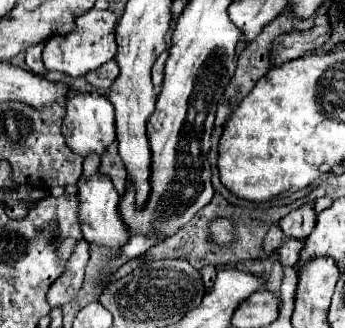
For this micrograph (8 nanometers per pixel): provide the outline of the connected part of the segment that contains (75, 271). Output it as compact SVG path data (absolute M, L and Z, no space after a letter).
M82 238L74 250L72 256L68 258L64 272L58 276L58 282L50 284L48 290L48 302L50 306L64 306L66 302L70 302L72 298L76 298L76 292L82 286L82 278L84 278L84 266L88 262L88 242L86 238Z

